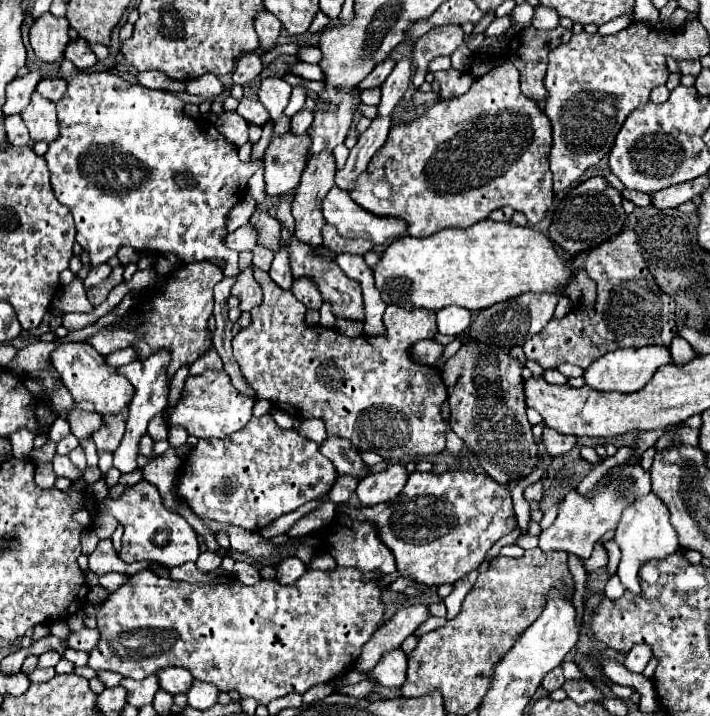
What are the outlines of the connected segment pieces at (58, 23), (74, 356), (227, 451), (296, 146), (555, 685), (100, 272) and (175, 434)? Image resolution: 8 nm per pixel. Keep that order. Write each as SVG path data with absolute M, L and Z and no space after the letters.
M49 11L35 19L29 27L29 43L41 61L53 63L63 57L69 43L69 21L65 17L53 17Z
M61 343L51 353L51 365L57 369L57 373L63 377L65 387L73 395L73 399L79 401L91 401L97 409L97 413L117 413L123 407L127 407L133 399L133 385L117 375L113 367L105 363L105 357L101 357L91 345L87 343Z
M267 413L263 417L251 417L251 421L241 431L235 431L225 439L199 439L181 469L177 495L201 519L231 523L247 531L259 531L281 515L291 513L303 503L325 495L335 479L337 471L333 463L329 463L329 459L319 453L319 445L315 441L299 435L295 429L281 429Z
M291 135L273 137L271 145L265 151L265 193L267 195L285 195L287 191L299 185L301 173L307 163L309 153L309 135Z
M557 667L557 669L553 669L553 671L549 671L549 673L545 675L541 687L543 687L547 693L551 693L551 691L559 689L559 687L563 685L563 681L565 681L565 679L563 679L563 669Z
M105 263L105 265L97 265L97 267L93 267L93 269L89 271L87 279L85 279L85 287L93 287L93 285L105 281L105 277L107 277L109 273L111 273L111 267L109 267L107 263Z
M171 425L171 427L169 427L169 437L167 437L167 441L169 441L171 447L181 447L181 445L185 445L185 441L187 441L187 431L185 431L185 427L181 427L181 425Z

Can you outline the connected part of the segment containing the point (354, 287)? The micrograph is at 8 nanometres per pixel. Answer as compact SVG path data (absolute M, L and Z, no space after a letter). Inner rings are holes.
M291 237L287 247L289 247L287 251L289 251L289 265L291 265L293 279L299 279L299 277L311 279L311 281L317 285L317 289L319 289L323 301L325 301L325 303L331 303L331 313L333 313L335 317L347 319L347 321L361 321L361 323L365 321L363 297L361 297L361 285L359 285L359 281L349 279L349 277L339 269L339 265L337 265L335 261L331 261L331 259L321 259L321 255L317 255L311 245L299 241L297 237Z

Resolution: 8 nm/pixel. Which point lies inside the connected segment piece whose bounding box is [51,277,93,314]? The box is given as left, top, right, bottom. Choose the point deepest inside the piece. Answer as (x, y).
(73, 299)

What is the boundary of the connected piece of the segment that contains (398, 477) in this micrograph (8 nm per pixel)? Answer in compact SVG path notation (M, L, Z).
M391 463L385 471L363 477L357 487L361 505L371 507L371 505L395 499L403 491L407 477L409 475L403 463Z

